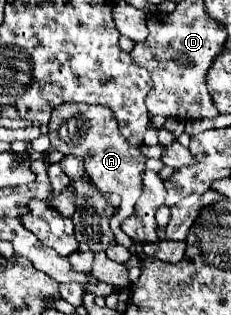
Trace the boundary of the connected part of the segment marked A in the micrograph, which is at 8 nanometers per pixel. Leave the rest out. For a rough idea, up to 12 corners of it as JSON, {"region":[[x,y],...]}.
{"region":[[63,103],[49,121],[55,151],[83,159],[99,191],[121,195],[119,227],[143,193],[143,143],[111,109]]}

